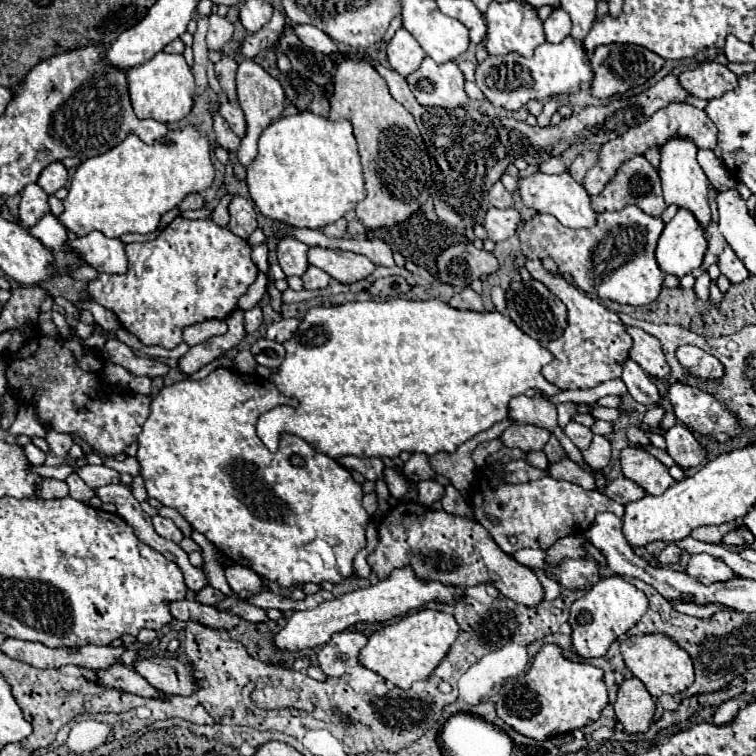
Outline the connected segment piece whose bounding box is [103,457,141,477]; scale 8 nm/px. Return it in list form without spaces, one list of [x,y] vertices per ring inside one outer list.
[[[103,457],[103,463],[107,465],[107,467],[111,467],[111,469],[115,469],[115,471],[119,471],[119,473],[129,473],[129,475],[139,475],[139,463],[137,463],[137,459],[133,457],[133,459],[125,459],[125,461],[115,461],[113,457]]]

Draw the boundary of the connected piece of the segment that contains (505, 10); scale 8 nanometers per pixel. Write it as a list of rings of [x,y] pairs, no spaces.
[[[507,1],[507,3],[491,3],[487,13],[487,51],[489,55],[505,55],[509,51],[517,51],[523,57],[533,55],[535,47],[545,43],[545,31],[543,31],[543,21],[539,19],[537,7],[531,3],[521,3],[521,1]]]

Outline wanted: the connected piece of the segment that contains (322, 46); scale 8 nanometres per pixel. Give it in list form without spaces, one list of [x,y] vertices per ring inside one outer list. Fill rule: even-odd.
[[[295,25],[295,35],[301,39],[301,43],[305,43],[307,47],[311,47],[313,51],[321,51],[325,55],[331,55],[337,51],[335,43],[317,27],[313,25]]]

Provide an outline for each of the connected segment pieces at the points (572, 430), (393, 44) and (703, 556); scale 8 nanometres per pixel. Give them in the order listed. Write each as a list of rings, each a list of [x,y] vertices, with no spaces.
[[[569,421],[563,431],[565,431],[565,435],[569,435],[571,439],[575,439],[575,445],[577,445],[581,451],[587,449],[589,443],[591,443],[591,439],[593,439],[591,429],[589,429],[589,427],[583,427],[583,425],[575,423],[575,421]]]
[[[401,27],[387,45],[387,57],[389,57],[391,67],[399,75],[407,77],[409,73],[413,73],[421,65],[421,61],[425,57],[425,51],[417,43],[417,39]]]
[[[707,553],[694,554],[687,563],[687,573],[695,579],[699,579],[703,585],[715,583],[715,581],[727,581],[735,573],[719,559],[707,555]]]

